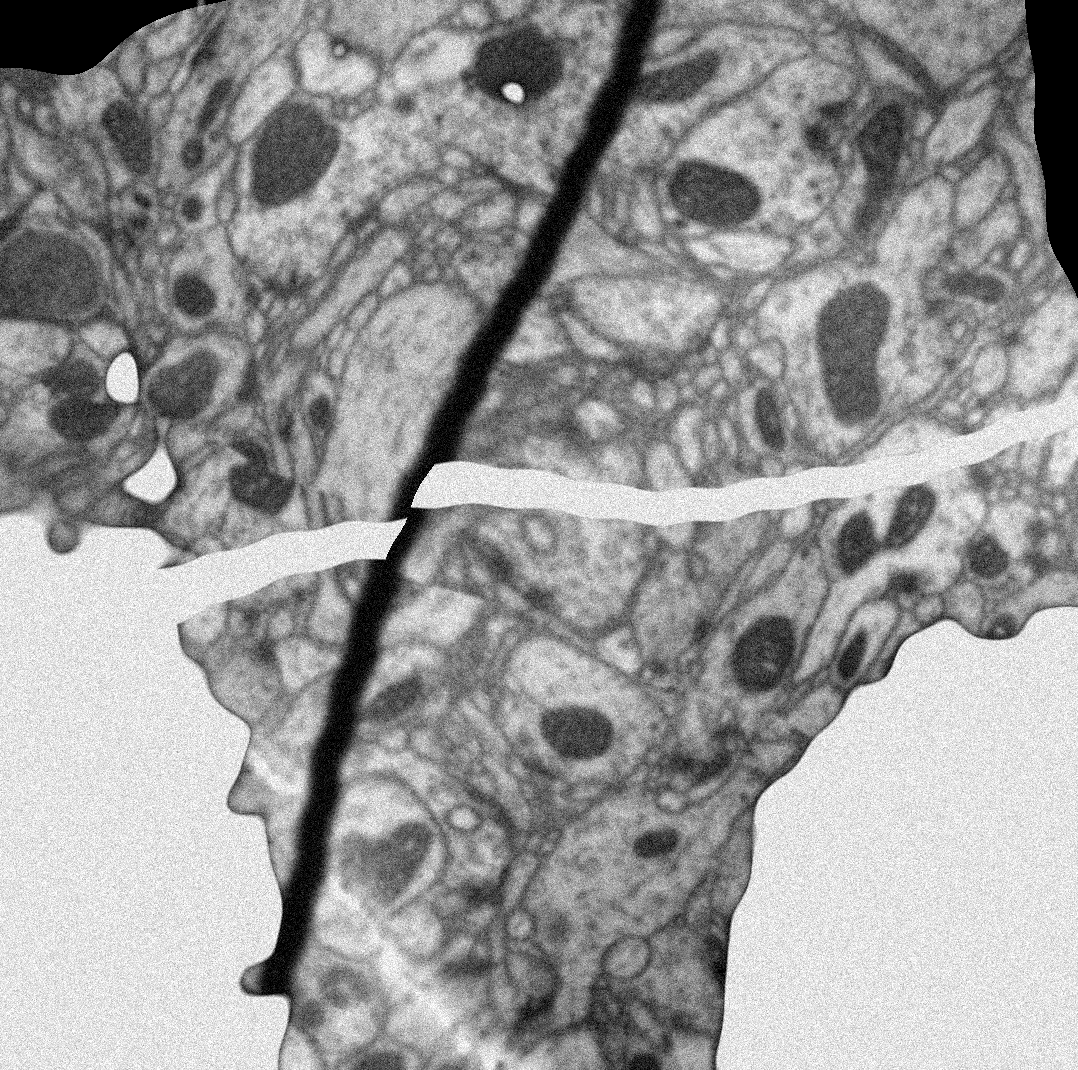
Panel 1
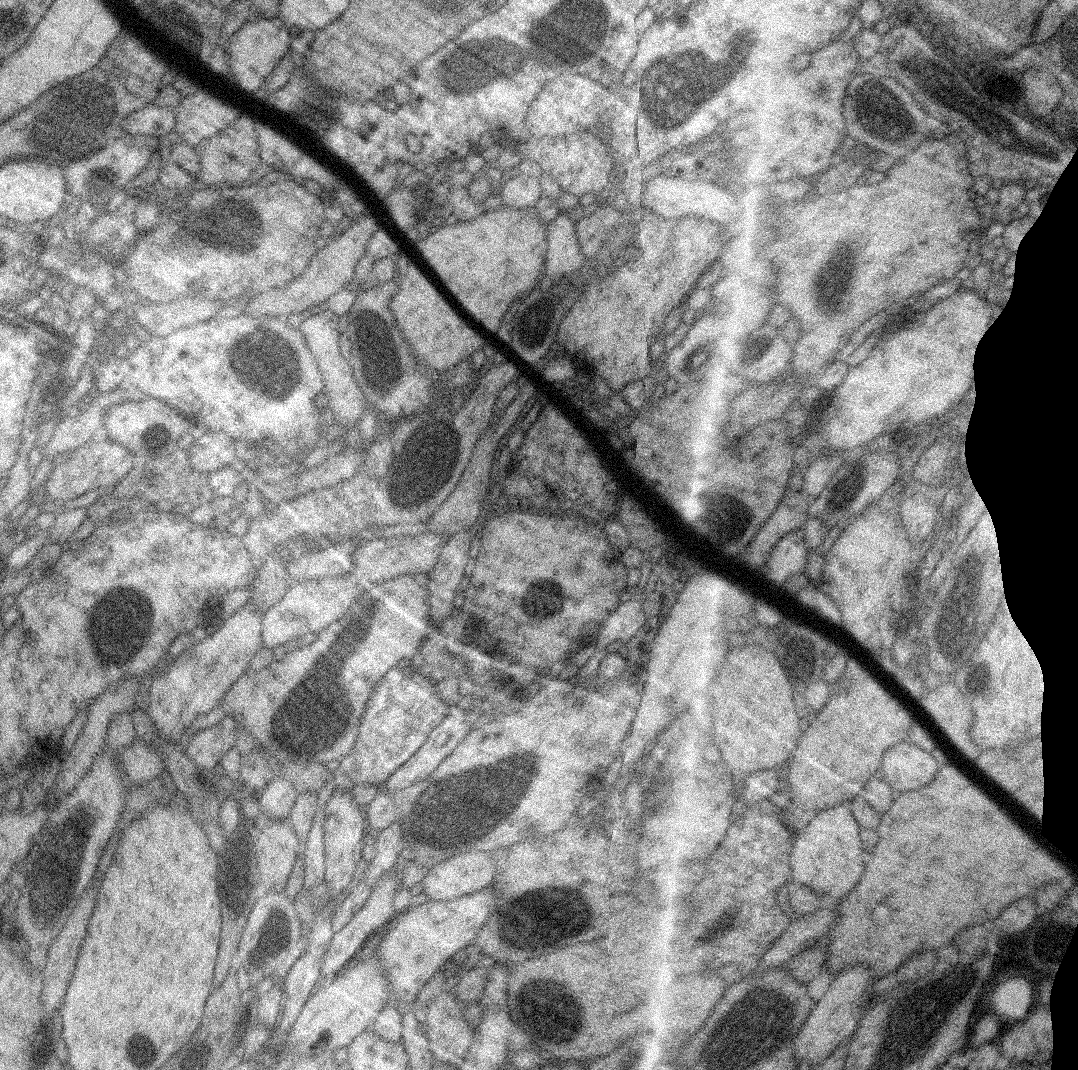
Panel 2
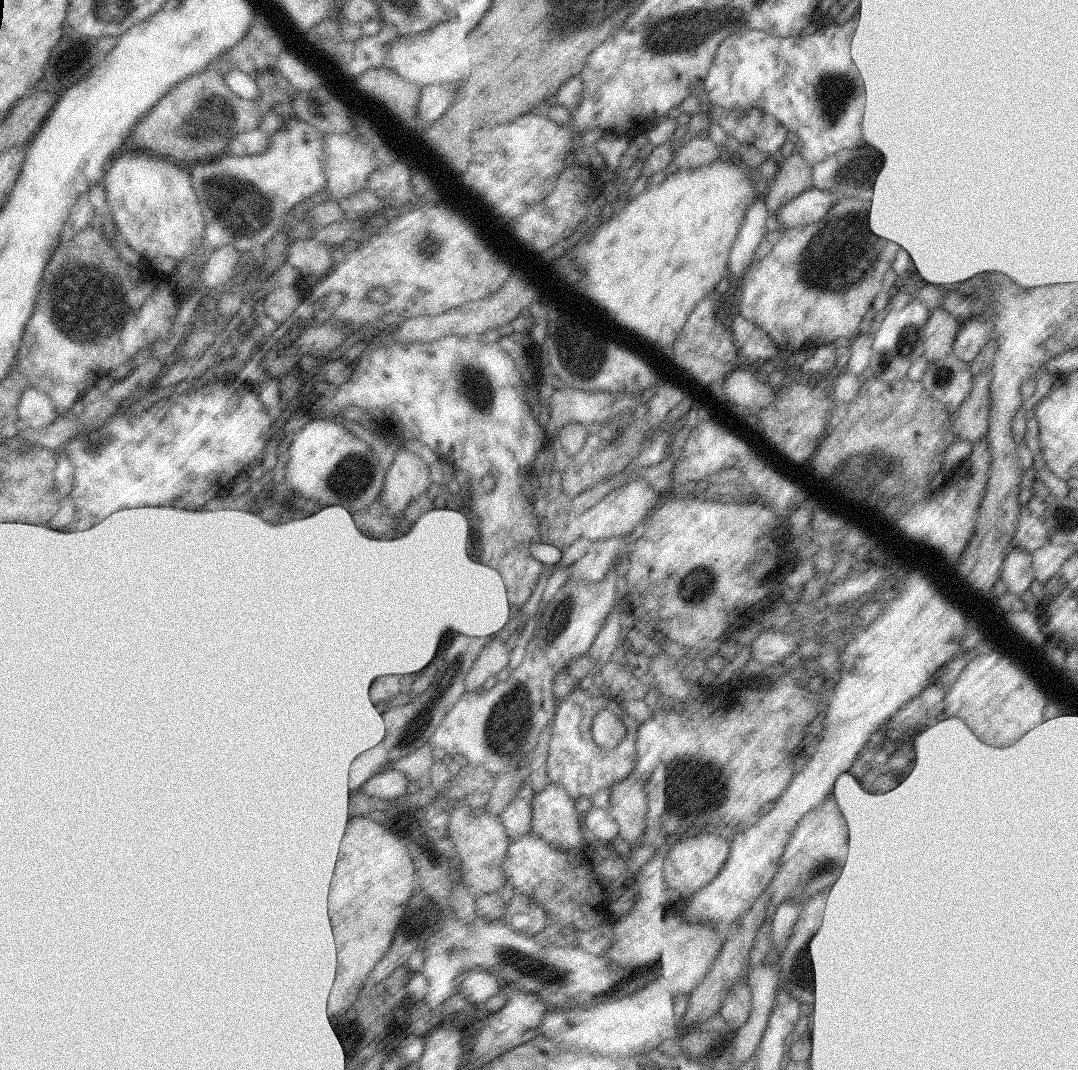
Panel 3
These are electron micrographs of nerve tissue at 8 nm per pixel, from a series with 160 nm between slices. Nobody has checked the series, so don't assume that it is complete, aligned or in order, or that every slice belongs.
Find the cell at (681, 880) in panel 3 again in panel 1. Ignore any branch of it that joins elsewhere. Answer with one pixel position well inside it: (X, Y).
(629, 957)

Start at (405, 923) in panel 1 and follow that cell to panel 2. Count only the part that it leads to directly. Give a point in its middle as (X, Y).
(314, 864)

